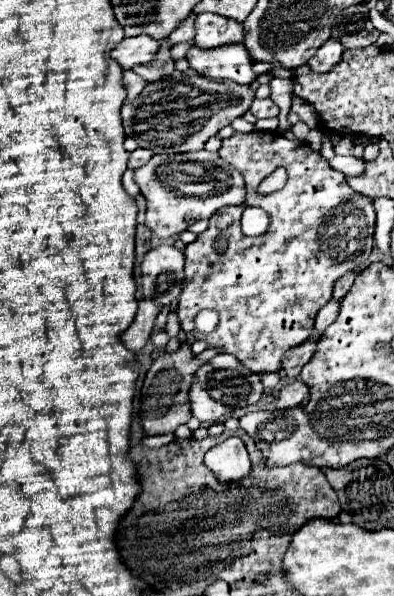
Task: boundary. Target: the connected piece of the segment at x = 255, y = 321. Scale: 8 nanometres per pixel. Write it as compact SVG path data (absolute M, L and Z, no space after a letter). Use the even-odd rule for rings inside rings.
M235 132L231 138L223 140L219 156L233 168L243 172L245 188L249 192L243 204L223 207L213 214L209 218L209 228L185 248L185 282L177 304L181 330L185 334L193 334L195 340L207 342L209 348L233 354L247 370L255 374L281 372L283 356L311 336L311 328L319 308L323 308L331 300L333 284L347 270L355 270L369 258L373 250L375 210L371 206L371 198L357 194L347 184L345 176L333 170L319 152L313 152L305 142L287 140L279 132ZM277 166L287 168L287 184L279 192L261 196L257 192L261 180L267 178ZM247 206L263 208L271 220L267 232L257 238L245 236L239 226L241 214ZM222 213L231 215L233 224L227 229L219 230L218 220ZM217 240L227 242L227 248L223 252L215 250ZM203 308L219 312L219 324L211 334L201 334L193 326L195 314Z

